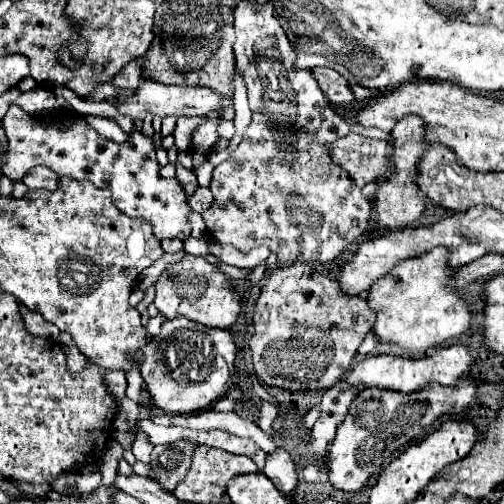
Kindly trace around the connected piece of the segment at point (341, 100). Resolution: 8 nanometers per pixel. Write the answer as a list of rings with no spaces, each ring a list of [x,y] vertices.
[[[317,67],[313,69],[313,77],[317,79],[319,89],[331,105],[351,105],[355,101],[353,93],[349,91],[349,83],[337,71]]]

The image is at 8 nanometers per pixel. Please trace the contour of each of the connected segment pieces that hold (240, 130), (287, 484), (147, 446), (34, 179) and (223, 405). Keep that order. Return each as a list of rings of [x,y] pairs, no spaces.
[[[237,73],[237,77],[235,77],[235,92],[233,97],[236,114],[233,122],[236,128],[236,133],[230,140],[229,146],[227,147],[230,152],[234,152],[238,148],[252,116],[252,112],[248,104],[247,91],[245,91],[245,81],[243,81],[241,73]]]
[[[277,449],[275,453],[271,453],[267,457],[263,473],[275,483],[275,487],[283,495],[287,495],[287,497],[295,495],[297,485],[299,485],[299,477],[297,477],[297,471],[295,471],[295,463],[285,449]]]
[[[137,435],[135,437],[135,441],[133,441],[133,455],[135,455],[135,459],[137,461],[149,461],[151,457],[151,449],[153,449],[153,445],[147,441],[147,437],[145,435]]]
[[[33,167],[21,181],[29,189],[47,189],[53,191],[57,189],[57,173],[53,173],[49,167]]]
[[[236,389],[230,390],[230,393],[223,398],[217,400],[212,409],[217,412],[233,412],[236,407],[236,403],[240,400],[242,392]]]

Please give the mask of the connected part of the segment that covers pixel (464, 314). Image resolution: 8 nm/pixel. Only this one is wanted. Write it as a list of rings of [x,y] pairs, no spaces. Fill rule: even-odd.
[[[441,247],[397,263],[367,293],[367,303],[377,315],[371,329],[377,341],[395,347],[395,355],[399,357],[417,357],[425,349],[465,333],[471,327],[473,315],[467,301],[449,287],[453,273],[447,263],[447,253]]]

